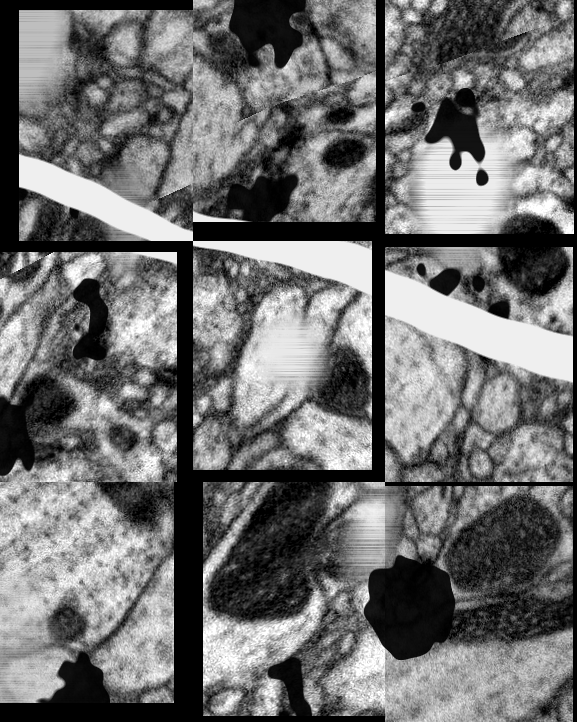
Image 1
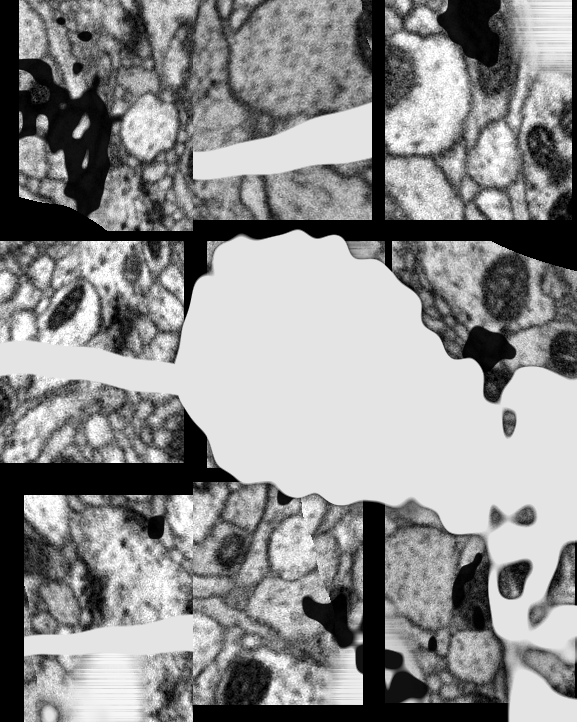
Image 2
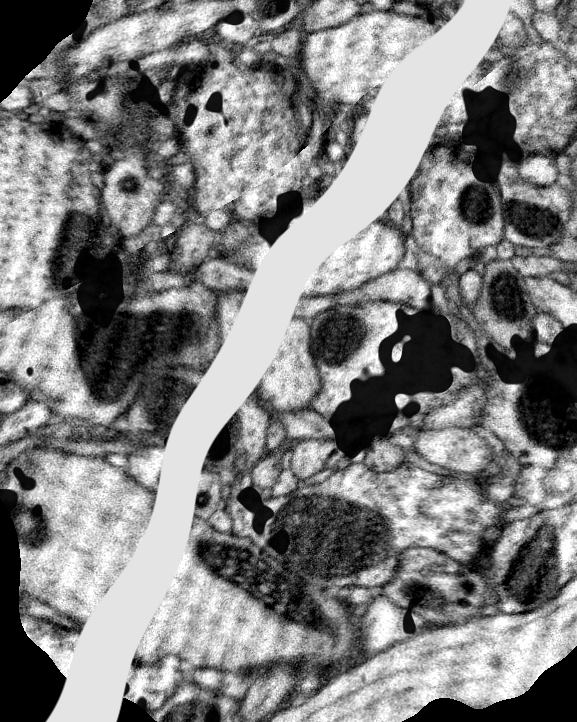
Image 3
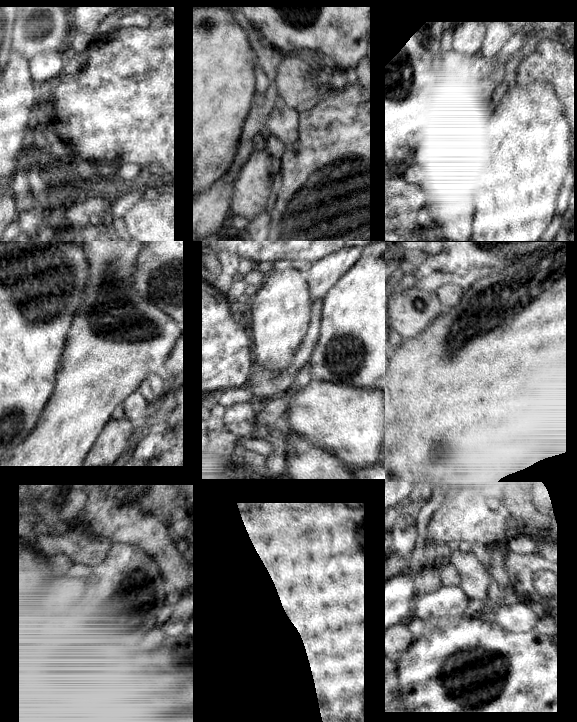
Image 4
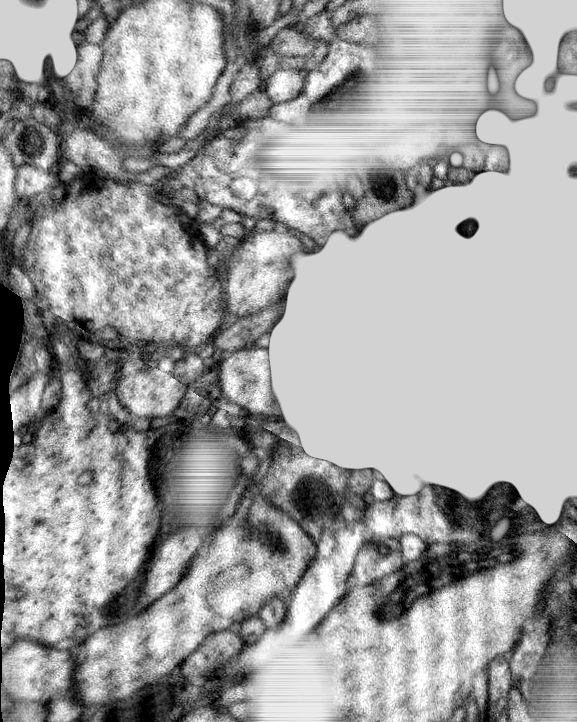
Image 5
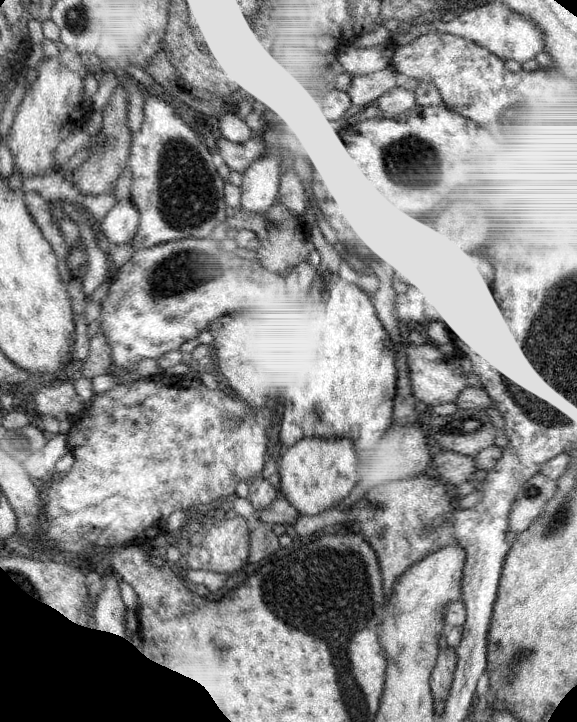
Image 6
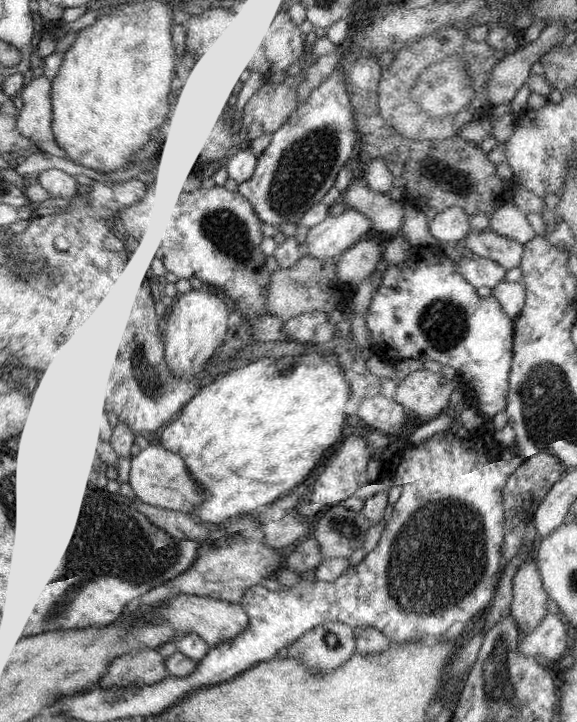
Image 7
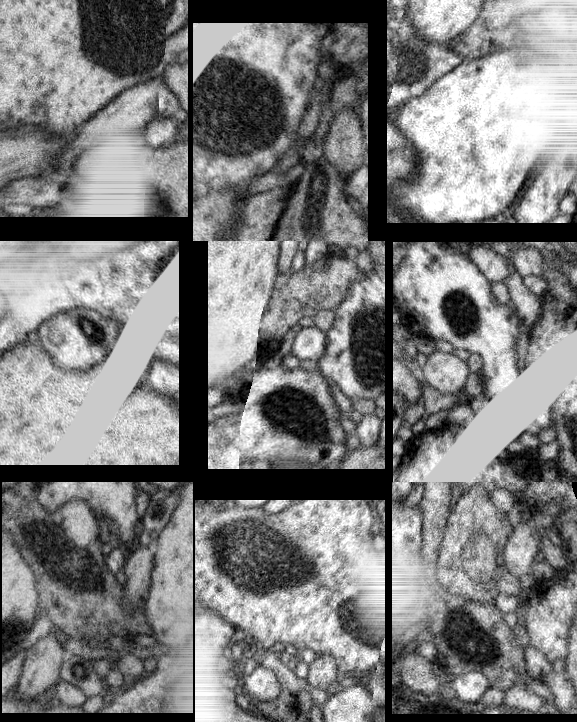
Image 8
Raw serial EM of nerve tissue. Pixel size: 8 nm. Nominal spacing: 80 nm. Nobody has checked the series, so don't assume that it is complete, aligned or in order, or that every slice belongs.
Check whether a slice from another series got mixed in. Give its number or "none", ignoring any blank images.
2

